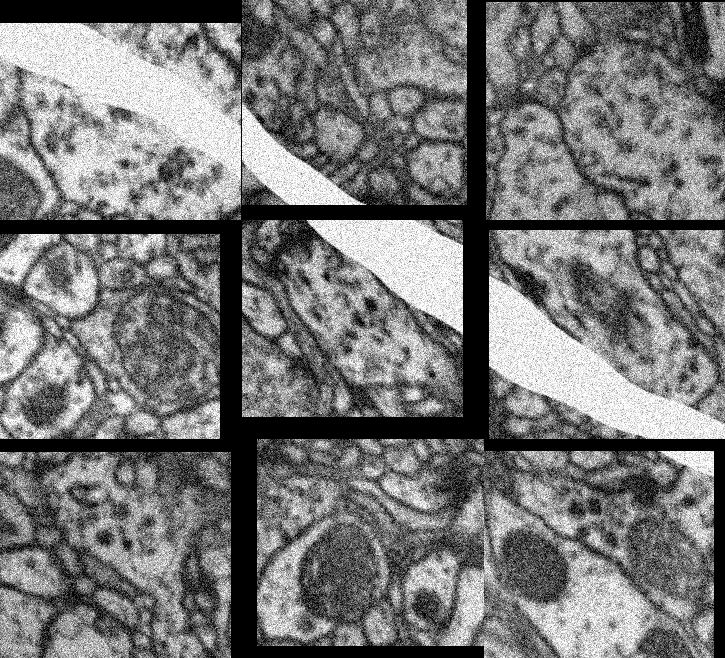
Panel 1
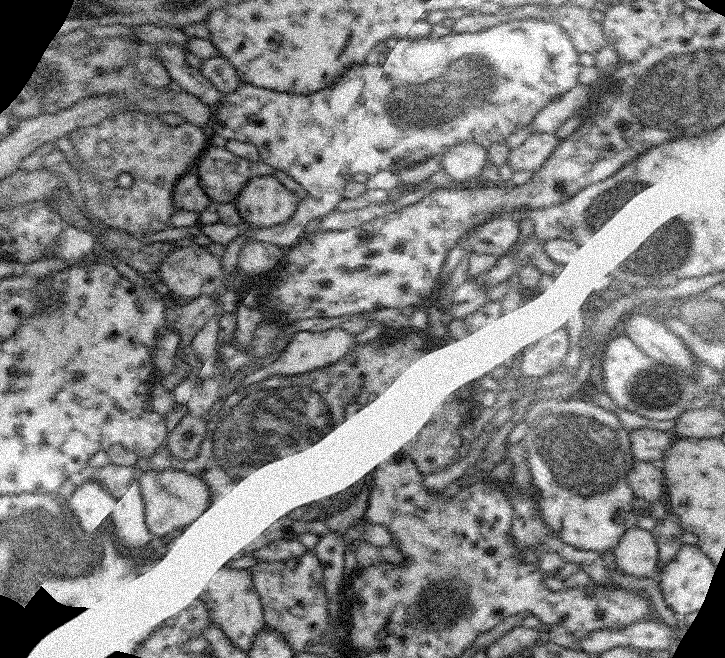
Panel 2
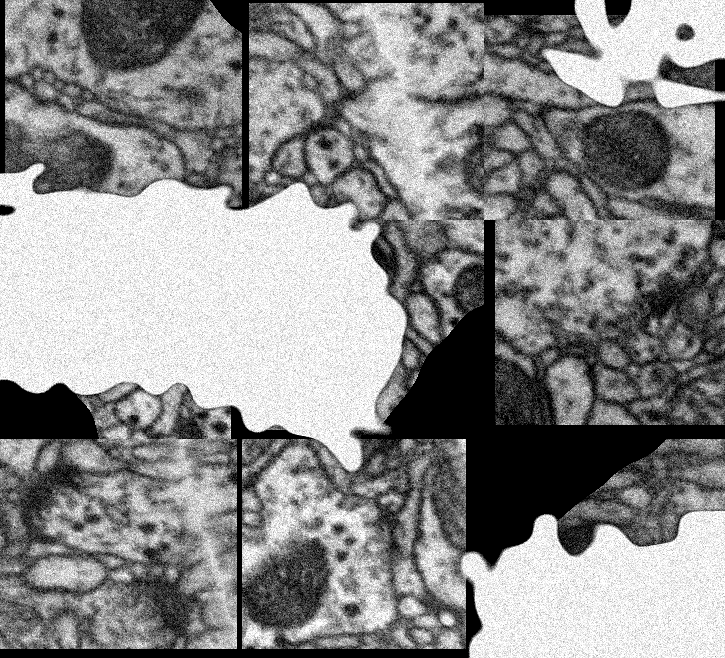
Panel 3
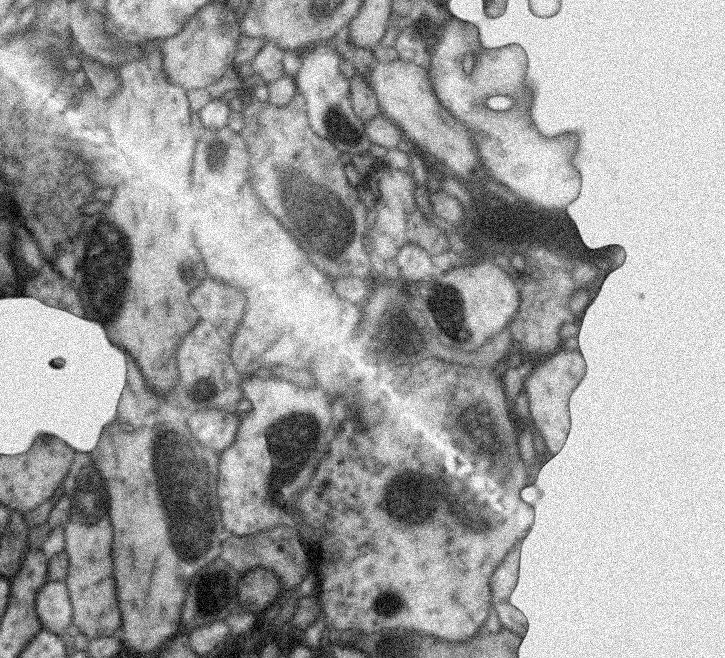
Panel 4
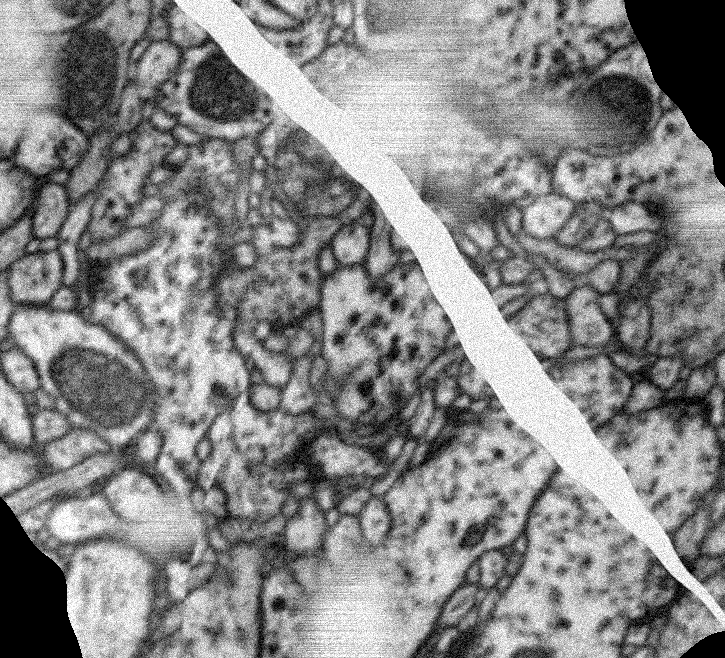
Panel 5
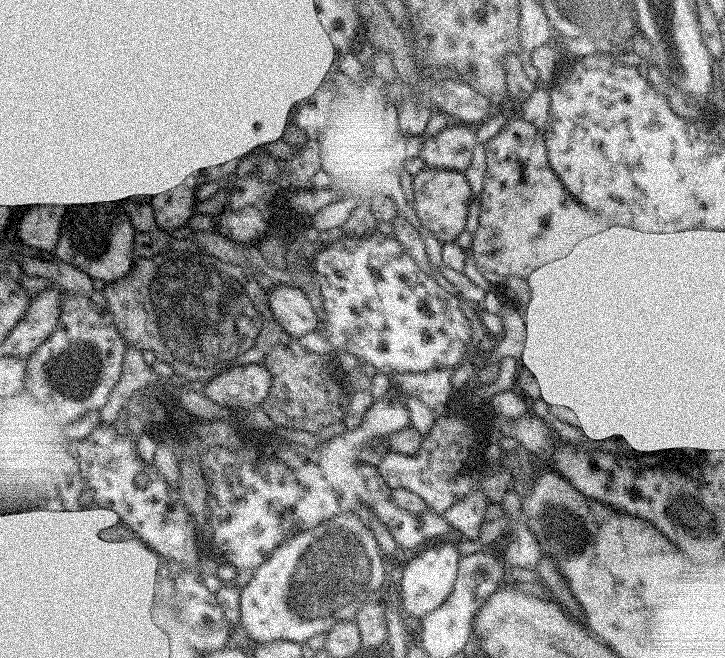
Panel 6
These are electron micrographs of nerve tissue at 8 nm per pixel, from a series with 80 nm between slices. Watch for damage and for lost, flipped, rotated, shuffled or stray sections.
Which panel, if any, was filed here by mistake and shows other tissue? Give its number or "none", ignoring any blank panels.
4

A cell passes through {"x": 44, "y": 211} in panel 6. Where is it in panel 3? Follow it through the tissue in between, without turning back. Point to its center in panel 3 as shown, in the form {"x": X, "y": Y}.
{"x": 569, "y": 381}

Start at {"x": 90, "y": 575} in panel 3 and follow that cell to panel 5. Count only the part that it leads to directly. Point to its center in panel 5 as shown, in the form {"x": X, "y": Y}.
{"x": 349, "y": 248}

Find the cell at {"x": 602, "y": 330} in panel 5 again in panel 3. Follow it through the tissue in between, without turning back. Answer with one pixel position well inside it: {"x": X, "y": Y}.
{"x": 330, "y": 153}

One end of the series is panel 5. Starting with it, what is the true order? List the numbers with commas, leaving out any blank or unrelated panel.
5, 6, 1, 2, 3

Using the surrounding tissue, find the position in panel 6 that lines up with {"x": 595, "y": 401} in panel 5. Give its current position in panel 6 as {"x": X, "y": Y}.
{"x": 527, "y": 160}

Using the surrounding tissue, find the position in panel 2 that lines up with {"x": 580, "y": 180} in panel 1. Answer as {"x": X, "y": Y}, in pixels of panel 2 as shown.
{"x": 318, "y": 93}

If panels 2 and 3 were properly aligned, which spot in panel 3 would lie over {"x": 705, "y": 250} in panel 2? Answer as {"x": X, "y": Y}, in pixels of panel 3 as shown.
{"x": 675, "y": 177}

